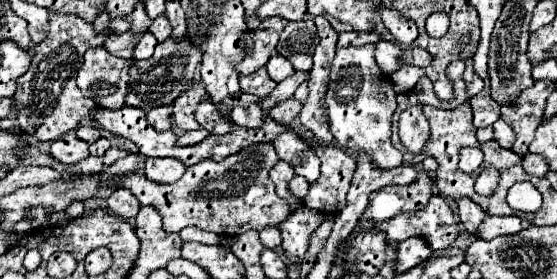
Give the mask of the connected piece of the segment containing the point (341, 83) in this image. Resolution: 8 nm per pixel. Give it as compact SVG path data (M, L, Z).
M375 45L337 49L331 63L331 81L325 103L329 111L331 133L343 147L365 151L375 165L385 169L399 167L403 163L401 153L391 145L391 117L397 107L393 81L379 71L375 63Z

